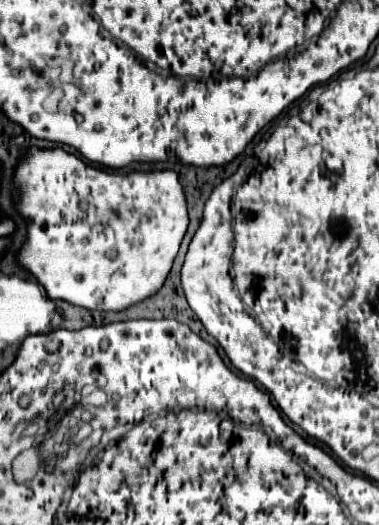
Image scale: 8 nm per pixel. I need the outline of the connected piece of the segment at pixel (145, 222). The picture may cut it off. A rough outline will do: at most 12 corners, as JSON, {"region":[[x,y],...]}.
{"region":[[56,148],[16,168],[18,262],[50,298],[124,310],[188,228],[178,174]]}

